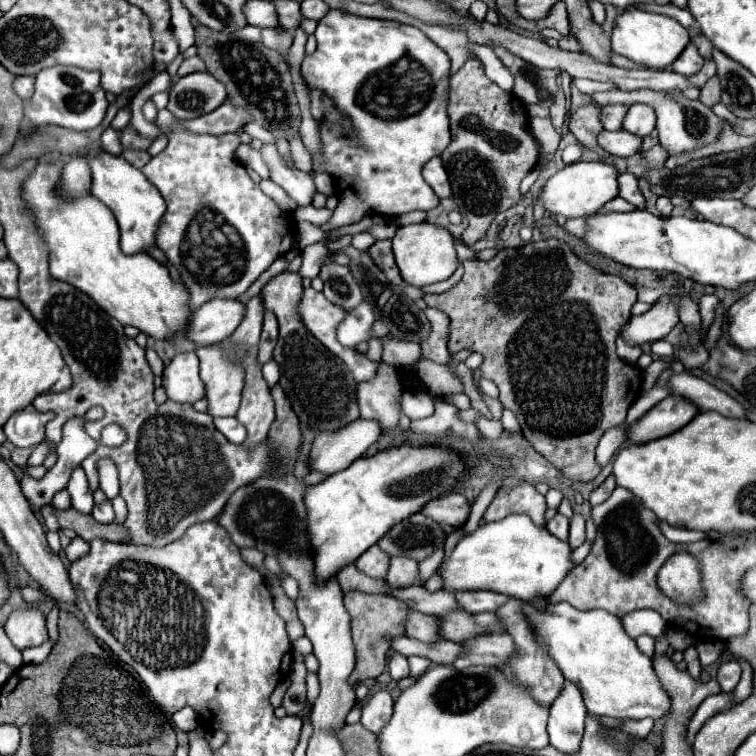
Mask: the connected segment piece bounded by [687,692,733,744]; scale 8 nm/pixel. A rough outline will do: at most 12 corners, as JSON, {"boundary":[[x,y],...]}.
{"boundary":[[733,692],[707,697],[691,718],[687,744],[703,724],[733,700]]}

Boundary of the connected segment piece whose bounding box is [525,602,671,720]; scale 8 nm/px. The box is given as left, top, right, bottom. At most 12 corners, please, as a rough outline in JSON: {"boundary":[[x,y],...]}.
{"boundary":[[525,608],[589,714],[659,720],[651,658],[605,610]]}

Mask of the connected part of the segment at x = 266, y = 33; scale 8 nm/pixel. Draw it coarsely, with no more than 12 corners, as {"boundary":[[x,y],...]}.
{"boundary":[[281,26],[265,28],[261,42],[285,56],[293,44],[293,32]]}

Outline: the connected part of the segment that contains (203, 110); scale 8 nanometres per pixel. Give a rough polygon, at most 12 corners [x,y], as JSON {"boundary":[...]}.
{"boundary":[[209,72],[175,82],[167,110],[179,120],[213,112],[227,100]]}

